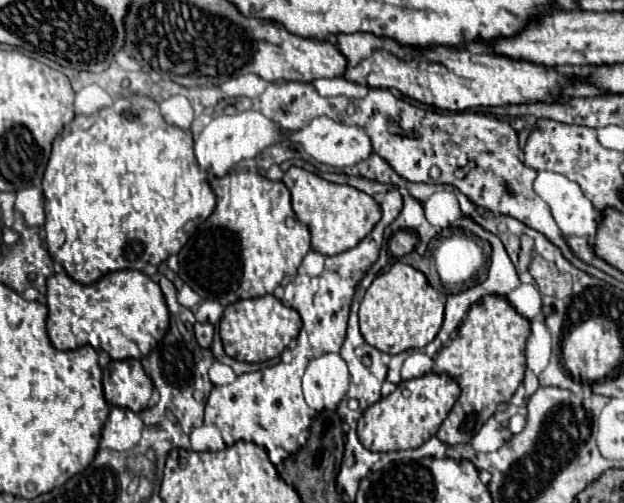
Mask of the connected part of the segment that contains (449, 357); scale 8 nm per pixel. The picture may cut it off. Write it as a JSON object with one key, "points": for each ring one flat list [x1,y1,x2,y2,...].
{"points":[[488,294,470,306,454,342,444,346,434,358,434,372,456,378,462,388,458,402,436,434,444,444,468,444,484,426,484,422,496,412,498,404,504,404,512,398,526,372,524,348,528,336,530,322,520,316,506,298]]}

